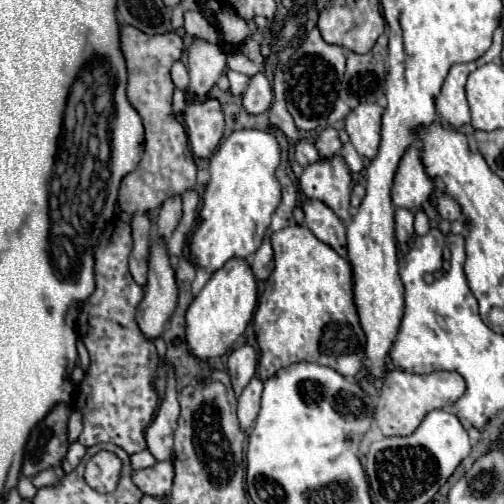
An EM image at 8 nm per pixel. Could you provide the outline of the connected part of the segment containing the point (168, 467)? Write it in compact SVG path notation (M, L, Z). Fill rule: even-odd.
M156 462L156 466L136 470L134 482L148 496L168 498L168 494L172 492L172 482L174 482L174 466L172 462Z

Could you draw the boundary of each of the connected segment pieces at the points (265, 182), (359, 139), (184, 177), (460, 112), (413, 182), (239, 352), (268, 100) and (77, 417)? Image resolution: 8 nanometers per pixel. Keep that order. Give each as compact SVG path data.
M236 130L212 154L210 184L206 186L200 210L200 222L192 236L192 258L198 266L206 268L208 272L216 272L230 258L250 258L258 250L270 226L270 218L278 208L282 196L280 184L274 176L278 164L280 164L280 144L270 132L264 130Z
M360 104L346 116L346 132L350 136L356 152L372 160L380 144L380 116L382 106L378 104Z
M122 26L122 50L128 66L128 100L138 110L144 120L146 144L144 156L138 162L136 170L124 176L120 186L118 204L122 212L144 214L156 210L170 196L180 196L196 186L196 162L188 148L186 128L180 120L176 120L172 112L172 80L170 68L172 62L180 60L184 51L183 39L178 34L164 36L148 36L134 26Z
M454 64L446 76L440 96L436 98L438 116L452 128L460 128L470 122L470 108L464 92L468 74L470 74L468 64Z
M410 146L402 156L394 176L392 204L396 204L396 208L418 212L430 200L432 190L434 178L426 174L426 168L422 164L422 152L418 146Z
M242 344L234 348L228 356L228 374L232 378L232 386L236 394L244 390L244 386L250 382L250 378L256 374L256 350L250 344Z
M250 78L250 84L246 86L242 94L242 104L248 114L262 114L270 108L274 100L272 86L266 78Z
M73 411L68 422L68 442L73 443L77 441L83 429L82 416L80 412Z

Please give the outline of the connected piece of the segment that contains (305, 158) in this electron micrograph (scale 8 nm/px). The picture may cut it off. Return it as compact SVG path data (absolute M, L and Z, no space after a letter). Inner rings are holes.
M298 142L296 144L296 162L302 168L306 168L308 164L314 164L318 160L320 160L320 154L318 154L318 150L312 144L308 144L308 142Z

